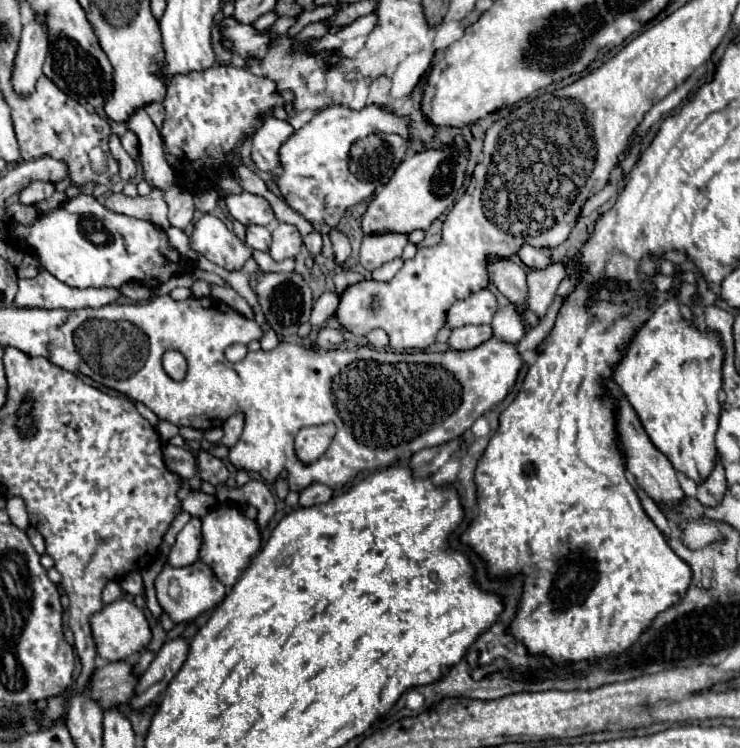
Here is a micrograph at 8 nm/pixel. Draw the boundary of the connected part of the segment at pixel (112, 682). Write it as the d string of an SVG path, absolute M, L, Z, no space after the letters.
M108 662L100 666L90 680L88 696L98 700L104 710L116 704L126 704L134 696L138 684L138 676L132 674L132 668L134 666L128 662Z

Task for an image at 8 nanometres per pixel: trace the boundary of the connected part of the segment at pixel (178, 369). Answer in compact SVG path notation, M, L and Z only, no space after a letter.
M174 350L166 352L162 362L164 362L166 374L172 380L184 380L184 376L186 376L186 360L184 360L184 356L180 352L174 352Z

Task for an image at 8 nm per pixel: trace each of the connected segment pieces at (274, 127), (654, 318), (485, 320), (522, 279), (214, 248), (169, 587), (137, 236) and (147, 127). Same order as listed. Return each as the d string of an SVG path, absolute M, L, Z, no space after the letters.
M268 118L252 138L252 160L264 172L274 172L280 166L278 150L294 134L294 128L286 120Z
M668 298L664 304L654 308L652 316L632 336L622 354L622 360L614 366L612 372L612 380L626 394L652 444L672 462L678 472L686 474L696 484L702 480L702 476L706 476L706 472L710 472L710 468L714 468L714 452L718 452L714 436L722 410L722 404L718 400L718 392L722 388L722 366L724 344L720 334L714 330L706 330L706 334L702 334L690 320L682 316L678 300Z
M484 288L470 294L466 300L456 302L448 312L446 324L450 328L460 328L466 324L490 324L496 310L496 296L488 288Z
M490 260L488 272L490 272L492 284L510 300L510 304L520 314L520 320L522 320L526 332L536 328L542 318L536 316L526 304L526 300L528 300L526 270L510 260Z
M204 214L194 222L190 248L226 270L240 270L252 256L252 248L242 244L242 240L212 214Z
M194 562L194 564L182 566L182 568L174 568L170 564L164 564L164 568L156 576L154 584L156 584L156 596L158 596L158 602L160 602L162 610L176 624L198 618L200 614L204 614L204 612L212 610L216 604L220 604L224 600L224 596L226 596L224 584L218 582L214 572L202 562Z
M88 194L68 200L50 214L40 214L32 226L10 226L10 236L24 240L24 246L40 254L40 262L50 274L76 288L120 288L130 280L154 288L188 268L180 252L170 246L164 230L146 220L106 212Z
M144 108L136 110L128 118L128 128L138 136L144 178L156 188L176 186L176 172L164 158L158 128L150 120L150 116L144 112Z

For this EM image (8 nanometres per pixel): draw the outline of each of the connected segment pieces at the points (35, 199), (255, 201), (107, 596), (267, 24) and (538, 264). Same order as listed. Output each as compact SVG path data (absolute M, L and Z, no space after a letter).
M34 182L34 184L26 186L26 188L20 192L18 202L20 202L20 204L36 206L38 202L50 198L52 192L54 192L54 184L50 184L50 182Z
M242 192L242 194L226 196L224 202L226 202L226 208L228 208L230 216L234 220L242 222L244 226L252 226L252 224L268 226L268 224L272 224L276 220L270 204L262 196Z
M110 582L102 592L102 600L104 600L104 604L110 604L110 602L114 602L118 598L122 598L122 588L120 588L118 582Z
M270 11L256 20L252 25L259 32L264 32L269 29L278 19L274 11Z
M524 244L524 246L518 250L518 256L520 256L520 260L522 260L528 268L546 268L546 266L552 262L542 250L538 250L538 248L534 248L534 246L528 246L528 244Z

